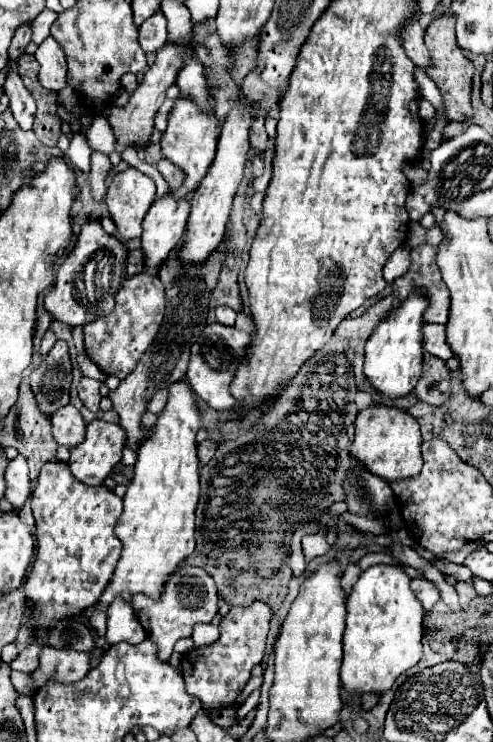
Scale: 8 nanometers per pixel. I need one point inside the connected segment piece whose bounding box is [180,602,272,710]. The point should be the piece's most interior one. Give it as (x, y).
(217, 674)

